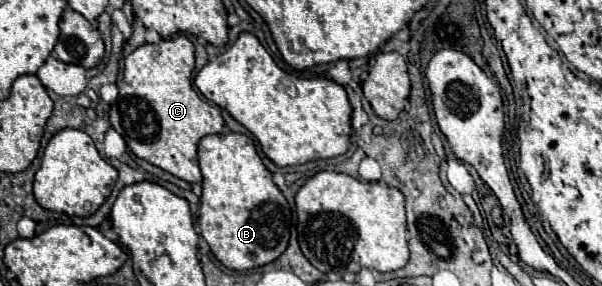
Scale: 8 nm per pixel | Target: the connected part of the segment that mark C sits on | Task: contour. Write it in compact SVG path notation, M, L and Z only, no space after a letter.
M184 35L164 39L158 45L144 43L134 49L124 63L124 79L118 83L118 97L110 105L110 123L122 135L132 153L172 175L184 179L188 183L202 183L202 173L196 159L198 141L204 135L220 133L224 129L224 121L220 109L206 103L192 87L192 71L194 71L194 45Z

